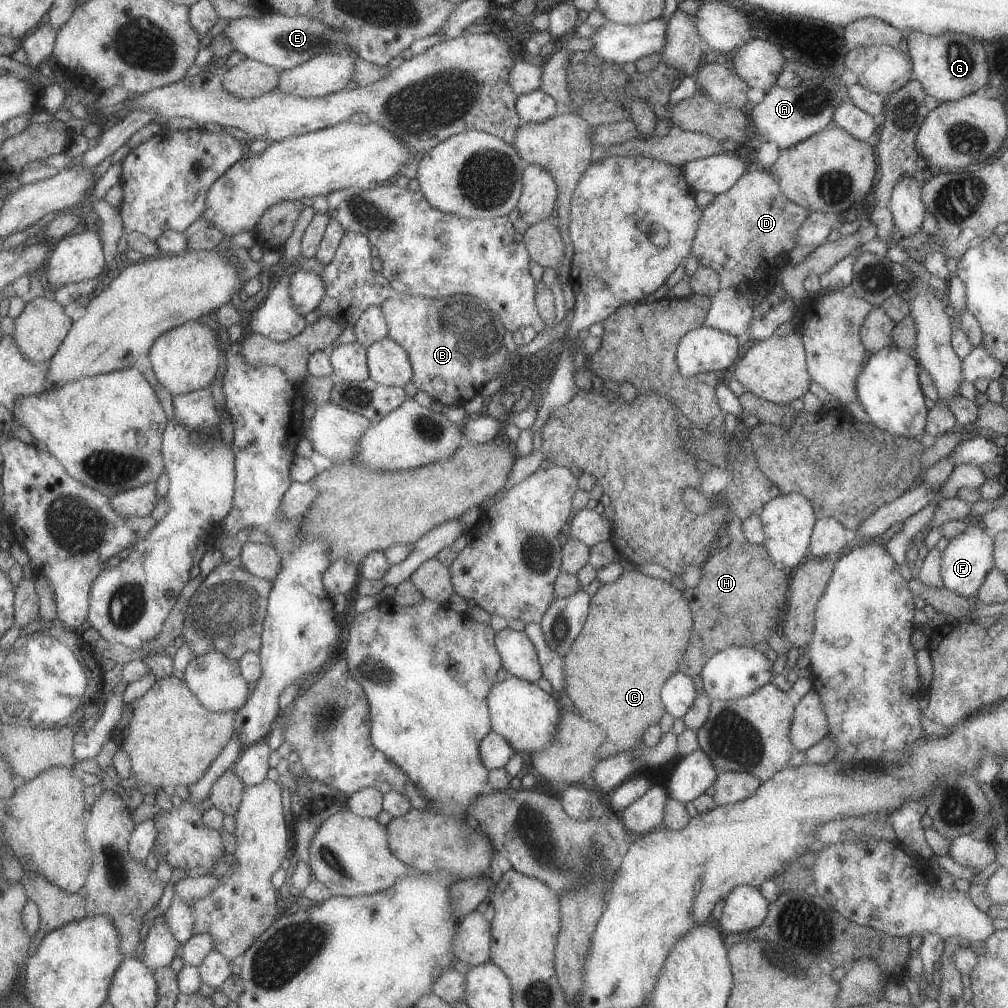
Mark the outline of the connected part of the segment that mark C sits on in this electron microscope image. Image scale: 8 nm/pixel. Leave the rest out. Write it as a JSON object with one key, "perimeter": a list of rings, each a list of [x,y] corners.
{"perimeter":[[[624,569],[615,581],[603,584],[590,597],[583,628],[563,657],[565,688],[562,697],[567,708],[569,702],[573,702],[585,720],[594,722],[606,732],[605,740],[598,748],[600,760],[621,751],[632,751],[641,744],[640,738],[645,727],[658,724],[665,711],[660,699],[660,688],[663,682],[677,672],[677,664],[688,648],[692,626],[692,614],[682,591],[667,581],[643,575],[633,569]]]}

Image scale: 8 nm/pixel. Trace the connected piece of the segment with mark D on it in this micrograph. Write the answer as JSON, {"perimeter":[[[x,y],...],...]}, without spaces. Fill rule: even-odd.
{"perimeter":[[[759,166],[746,169],[737,182],[733,183],[733,186],[715,195],[713,202],[702,211],[690,252],[698,260],[699,265],[708,266],[718,274],[721,289],[736,288],[743,280],[749,286],[751,280],[755,278],[754,270],[762,270],[766,279],[773,276],[777,270],[773,265],[775,256],[780,252],[787,253],[794,247],[794,234],[808,214],[809,211],[791,202],[781,192],[777,181],[767,169]]]}

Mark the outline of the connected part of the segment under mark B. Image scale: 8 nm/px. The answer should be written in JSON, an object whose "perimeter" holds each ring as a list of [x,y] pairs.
{"perimeter":[[[396,293],[386,298],[379,307],[384,314],[388,337],[407,353],[412,368],[412,382],[417,390],[429,393],[434,401],[441,402],[443,406],[459,407],[480,394],[483,386],[499,372],[504,372],[502,378],[505,380],[511,367],[511,355],[502,343],[506,330],[498,316],[477,297],[453,295],[436,299]]]}

